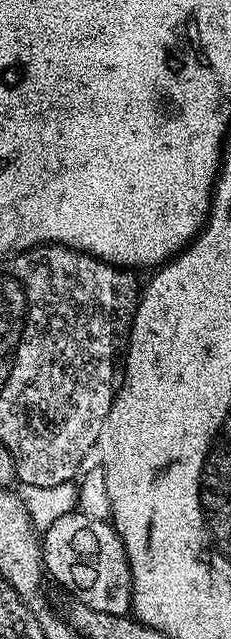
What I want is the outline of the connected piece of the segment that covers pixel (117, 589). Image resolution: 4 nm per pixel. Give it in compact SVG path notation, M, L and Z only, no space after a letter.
M73 511L43 532L41 554L44 571L48 575L50 572L65 587L68 595L95 610L103 610L103 614L124 616L130 611L133 579L129 559L109 520L87 518L81 512Z

